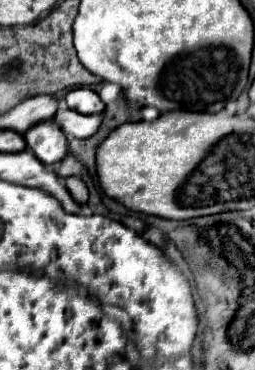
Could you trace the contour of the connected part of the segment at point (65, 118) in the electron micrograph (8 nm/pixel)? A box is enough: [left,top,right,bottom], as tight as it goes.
[53,105,101,139]

